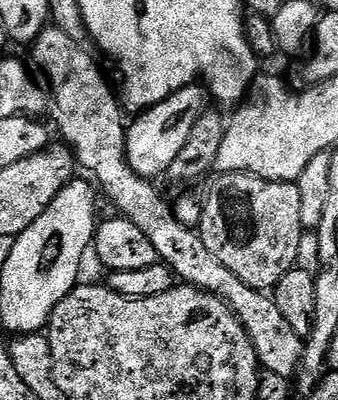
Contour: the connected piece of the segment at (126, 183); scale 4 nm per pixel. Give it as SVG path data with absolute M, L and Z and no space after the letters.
M46 26L30 45L31 63L36 63L52 83L50 112L52 108L52 120L60 131L59 139L72 149L81 169L85 168L96 175L95 183L102 192L104 187L105 194L120 211L117 213L123 219L134 222L134 226L138 226L138 230L150 238L150 246L154 246L159 263L165 264L177 281L201 288L227 304L252 339L261 369L293 379L304 350L303 337L283 318L282 310L278 310L275 299L267 291L246 286L246 282L230 274L230 270L226 270L226 266L222 266L222 262L218 262L218 258L206 250L206 242L202 242L199 231L182 223L171 203L164 204L159 190L152 185L155 183L139 176L129 166L124 149L125 113L117 93L116 96L112 93L99 62L84 47L81 41L70 38L66 30L55 26Z

